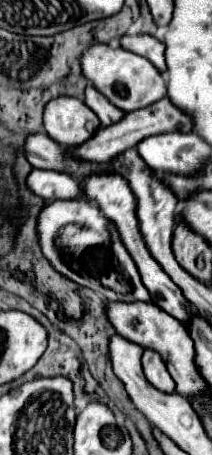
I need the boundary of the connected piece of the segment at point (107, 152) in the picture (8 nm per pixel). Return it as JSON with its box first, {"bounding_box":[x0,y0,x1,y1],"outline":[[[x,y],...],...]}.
{"bounding_box":[73,98,193,162],"outline":[[[167,98],[141,108],[141,110],[133,110],[127,112],[125,118],[117,124],[111,124],[107,128],[99,128],[97,134],[87,140],[85,144],[77,146],[73,152],[83,158],[83,160],[91,160],[91,162],[109,162],[111,158],[115,158],[119,152],[133,148],[139,140],[143,140],[143,136],[157,136],[157,134],[165,134],[165,132],[191,132],[193,124],[191,118],[187,114],[183,114],[179,108],[175,108]]]}

